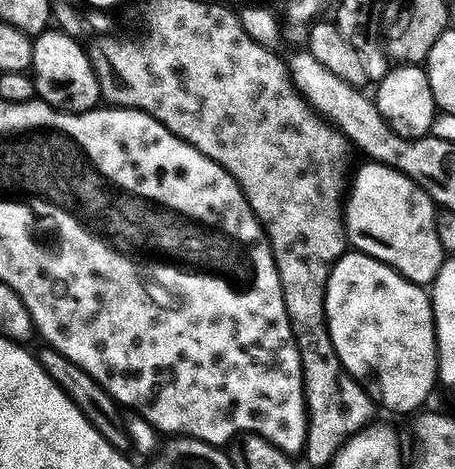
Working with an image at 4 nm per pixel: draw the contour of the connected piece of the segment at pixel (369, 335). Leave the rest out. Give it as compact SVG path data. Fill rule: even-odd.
M345 251L332 264L326 283L326 319L334 351L344 364L344 372L372 396L373 402L392 413L415 414L419 406L438 385L438 358L436 355L436 324L432 314L429 290L416 285L386 263L365 253Z

